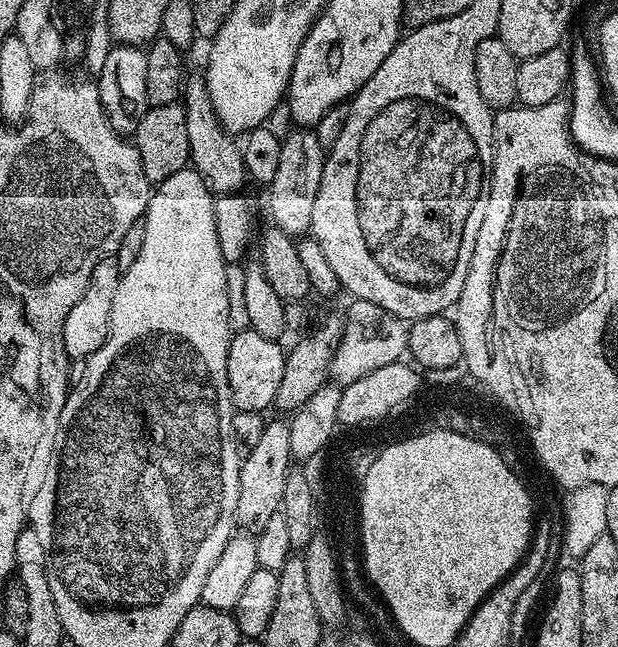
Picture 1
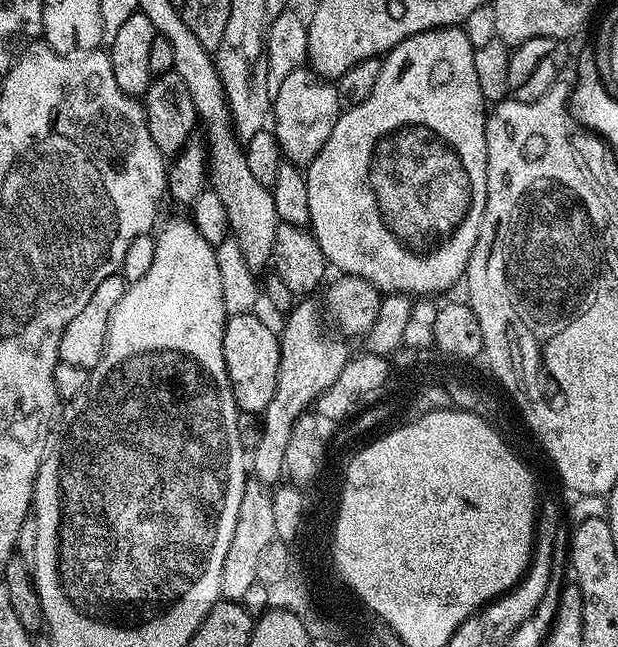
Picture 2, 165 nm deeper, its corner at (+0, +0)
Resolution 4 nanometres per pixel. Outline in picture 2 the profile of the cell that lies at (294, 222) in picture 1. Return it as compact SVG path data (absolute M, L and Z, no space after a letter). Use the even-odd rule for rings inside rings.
M308 66L288 72L286 78L282 78L282 82L275 85L270 113L274 124L276 120L274 133L280 144L283 159L297 166L311 164L318 150L326 146L326 138L330 138L330 130L334 130L341 111L335 83L317 76Z

